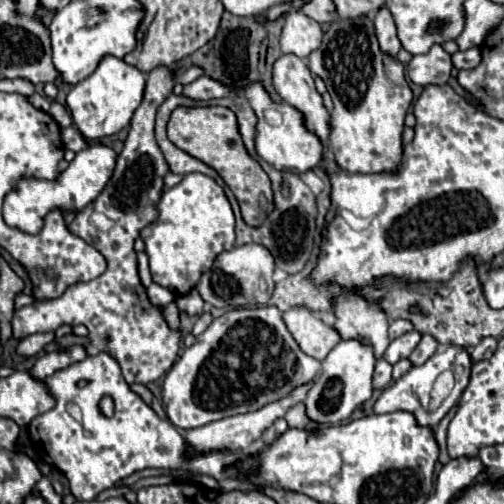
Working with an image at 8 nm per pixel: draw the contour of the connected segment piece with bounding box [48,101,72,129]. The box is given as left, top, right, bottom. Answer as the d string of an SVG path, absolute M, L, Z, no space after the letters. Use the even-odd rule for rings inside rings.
M52 101L52 103L50 103L48 113L52 115L52 119L54 119L62 129L66 129L66 127L70 127L70 125L72 125L72 119L70 119L70 115L68 115L66 107L62 107L62 105L60 105L60 103L56 103L56 101Z

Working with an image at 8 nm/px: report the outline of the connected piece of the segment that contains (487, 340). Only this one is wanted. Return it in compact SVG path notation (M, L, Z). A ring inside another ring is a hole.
M484 337L484 339L472 349L470 357L472 357L474 363L478 363L478 361L482 361L482 359L488 359L488 357L492 355L492 349L496 349L496 339L494 339L494 337Z

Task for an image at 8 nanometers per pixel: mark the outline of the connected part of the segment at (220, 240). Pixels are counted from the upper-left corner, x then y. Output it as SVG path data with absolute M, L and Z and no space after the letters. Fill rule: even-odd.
M188 173L176 187L166 189L158 203L158 209L160 209L158 223L142 229L142 239L146 243L146 253L150 257L150 273L156 283L170 289L176 297L180 297L180 295L190 293L196 287L202 273L206 273L212 267L214 259L222 251L228 251L234 247L234 239L236 239L234 237L234 213L222 187L214 179L202 173Z

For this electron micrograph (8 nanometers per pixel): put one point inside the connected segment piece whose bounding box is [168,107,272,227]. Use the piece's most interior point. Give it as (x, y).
(210, 134)

